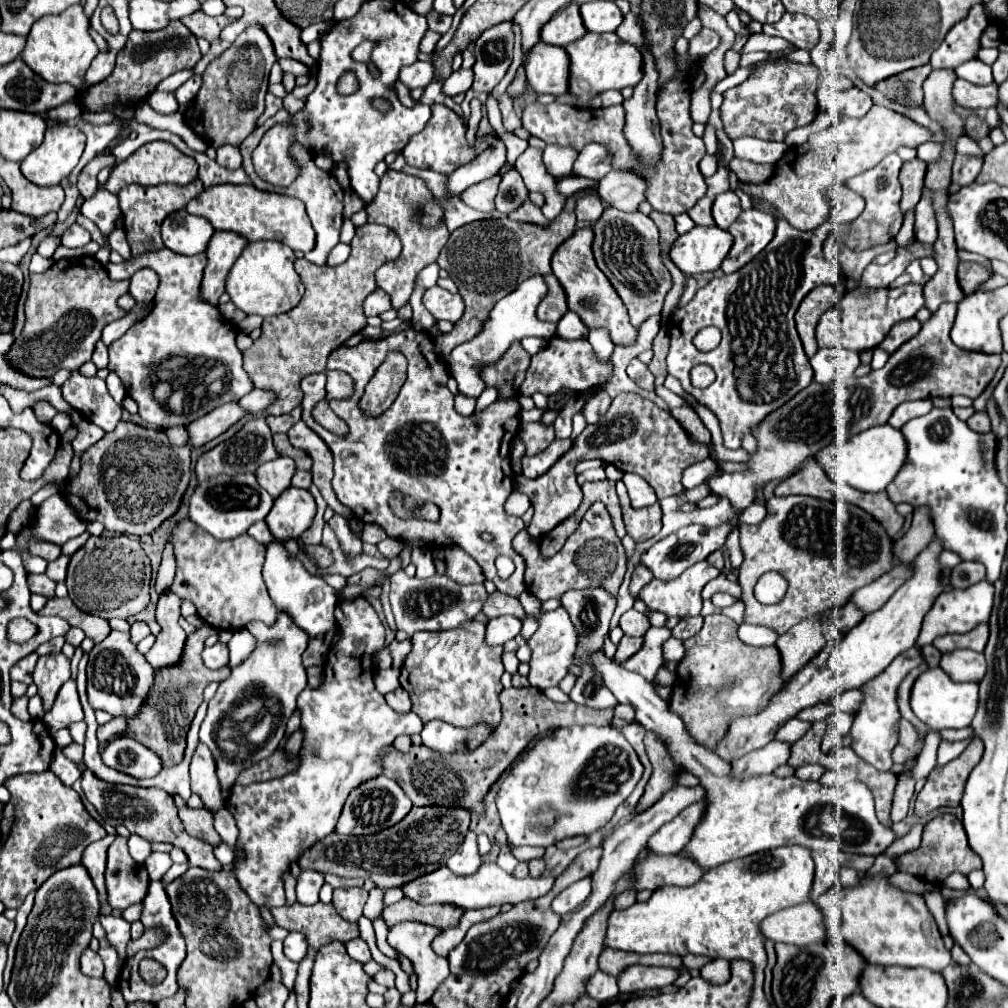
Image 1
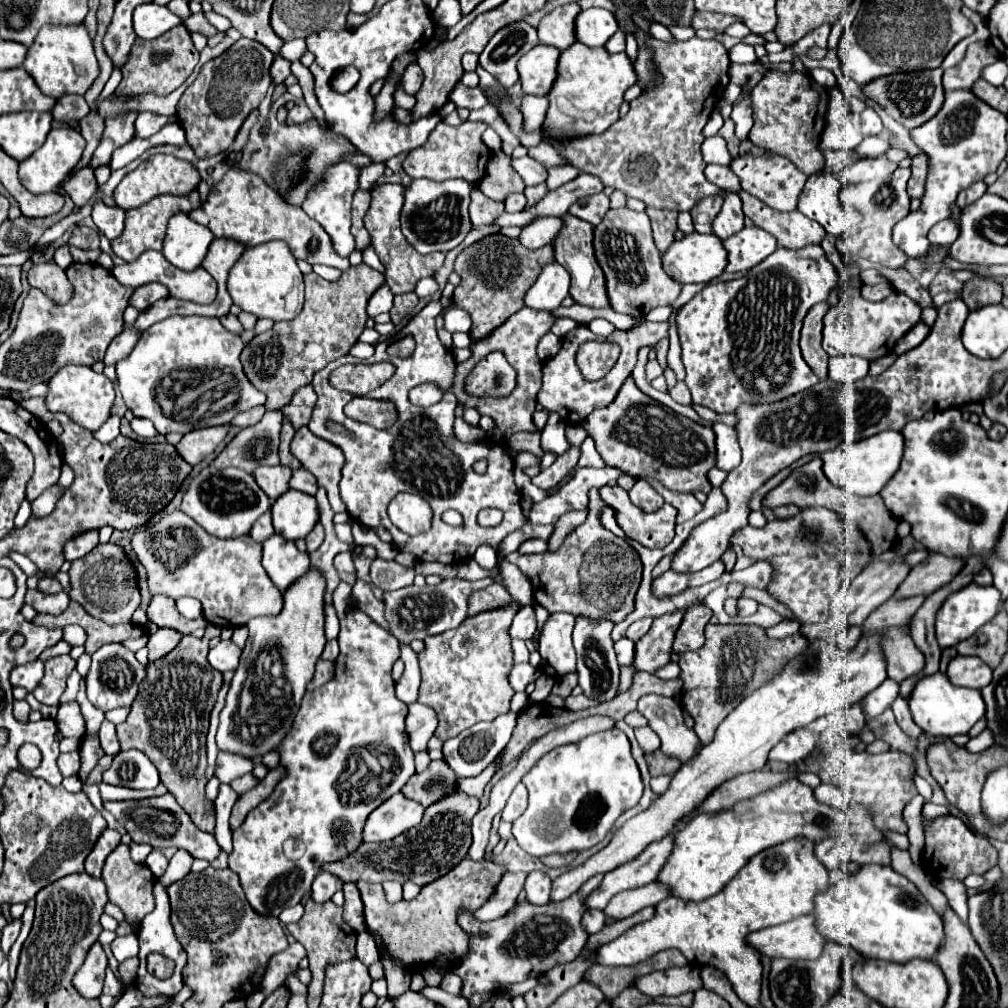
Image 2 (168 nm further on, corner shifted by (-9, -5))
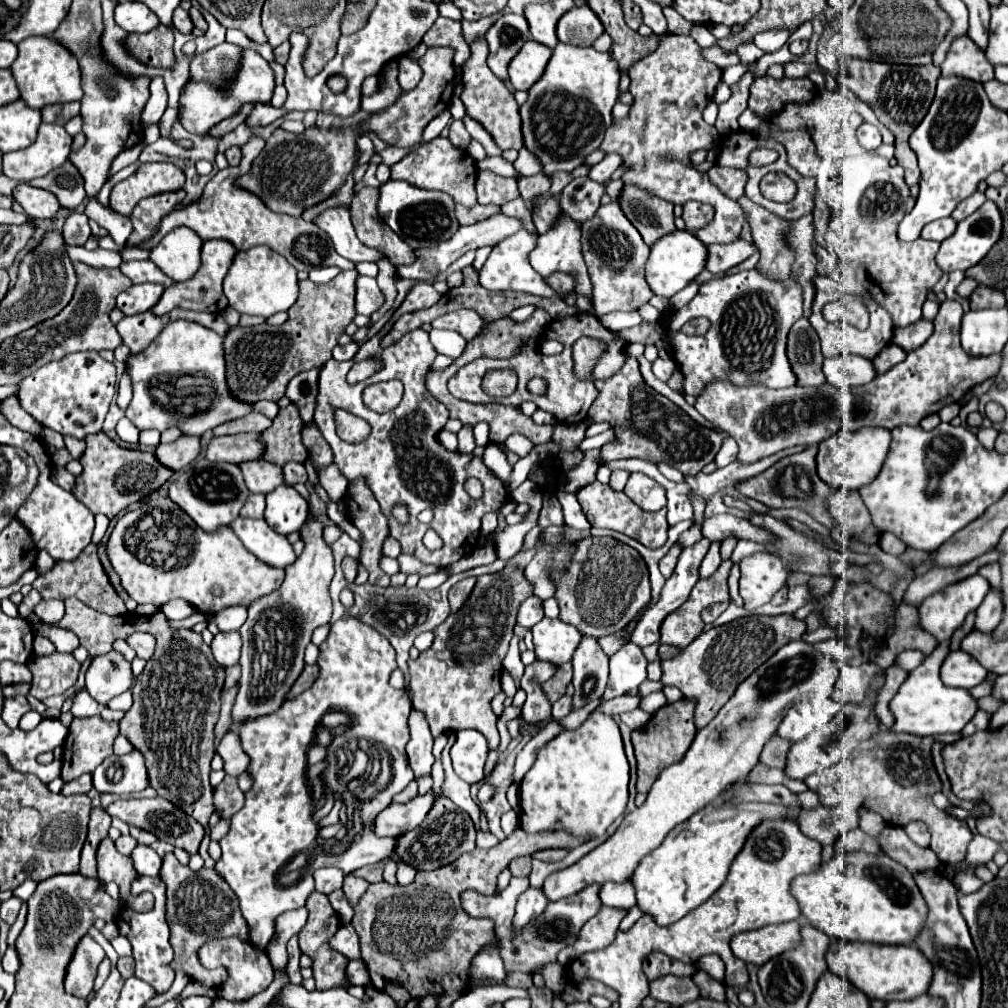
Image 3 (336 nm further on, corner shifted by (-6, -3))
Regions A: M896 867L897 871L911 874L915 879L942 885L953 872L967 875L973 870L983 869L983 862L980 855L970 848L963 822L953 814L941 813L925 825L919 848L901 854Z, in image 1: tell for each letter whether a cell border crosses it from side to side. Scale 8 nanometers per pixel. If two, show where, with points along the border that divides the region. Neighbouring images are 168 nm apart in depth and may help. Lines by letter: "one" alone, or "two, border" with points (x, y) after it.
A: one

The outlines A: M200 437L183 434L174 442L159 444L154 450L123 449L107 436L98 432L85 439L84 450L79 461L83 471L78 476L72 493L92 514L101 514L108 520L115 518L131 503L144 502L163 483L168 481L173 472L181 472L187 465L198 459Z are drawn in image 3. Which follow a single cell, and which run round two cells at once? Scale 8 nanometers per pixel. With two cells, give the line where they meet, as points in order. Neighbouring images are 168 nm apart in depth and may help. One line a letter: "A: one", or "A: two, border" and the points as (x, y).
A: two, border (152, 451), (153, 456), (159, 462), (173, 471)

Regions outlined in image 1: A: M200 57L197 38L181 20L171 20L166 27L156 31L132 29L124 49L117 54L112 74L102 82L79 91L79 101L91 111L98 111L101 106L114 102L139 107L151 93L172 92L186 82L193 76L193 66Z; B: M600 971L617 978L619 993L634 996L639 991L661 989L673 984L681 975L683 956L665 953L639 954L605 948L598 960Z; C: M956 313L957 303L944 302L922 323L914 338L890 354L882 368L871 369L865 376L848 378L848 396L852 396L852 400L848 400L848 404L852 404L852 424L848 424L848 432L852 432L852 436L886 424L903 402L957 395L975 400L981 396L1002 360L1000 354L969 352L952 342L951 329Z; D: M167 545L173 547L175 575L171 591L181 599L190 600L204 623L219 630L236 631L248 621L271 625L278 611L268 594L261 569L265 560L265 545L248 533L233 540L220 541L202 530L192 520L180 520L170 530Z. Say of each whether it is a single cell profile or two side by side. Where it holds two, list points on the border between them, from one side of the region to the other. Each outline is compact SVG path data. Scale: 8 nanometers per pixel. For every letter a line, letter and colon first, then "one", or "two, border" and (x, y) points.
A: two, border (192, 69), (180, 69), (171, 73), (151, 92)
B: two, border (680, 969), (663, 965), (635, 964), (626, 967), (617, 976), (617, 979)
C: one
D: one

